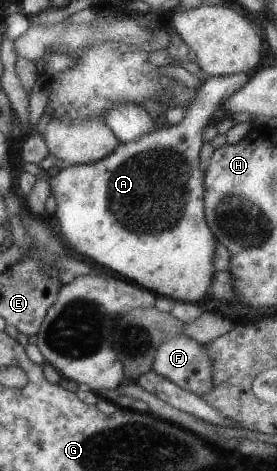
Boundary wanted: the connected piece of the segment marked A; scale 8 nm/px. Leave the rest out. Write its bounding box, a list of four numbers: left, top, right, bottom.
[21,72,249,303]

